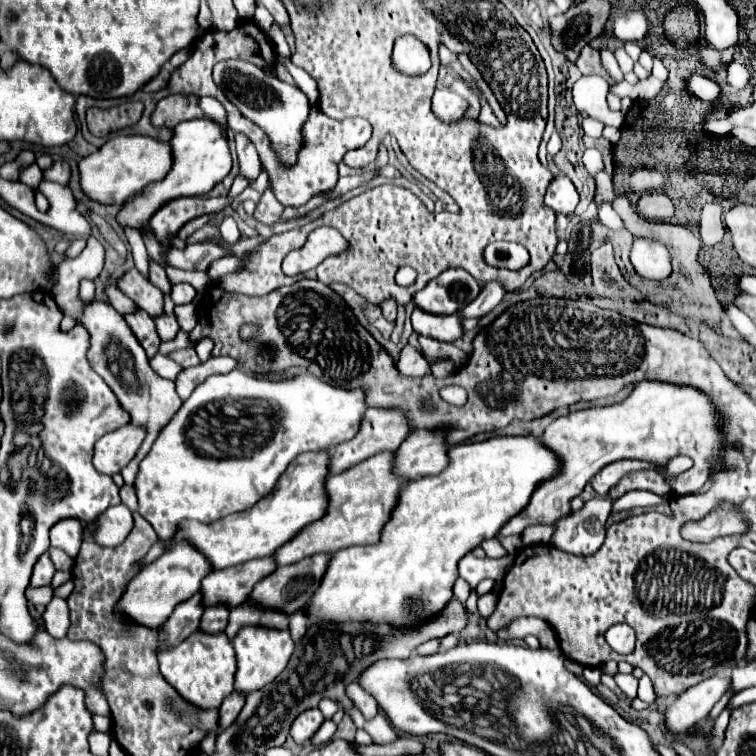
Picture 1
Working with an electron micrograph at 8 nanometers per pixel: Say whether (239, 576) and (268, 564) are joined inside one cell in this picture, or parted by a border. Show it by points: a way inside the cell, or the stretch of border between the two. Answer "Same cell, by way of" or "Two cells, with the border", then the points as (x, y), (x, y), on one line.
Same cell, by way of (253, 567)

